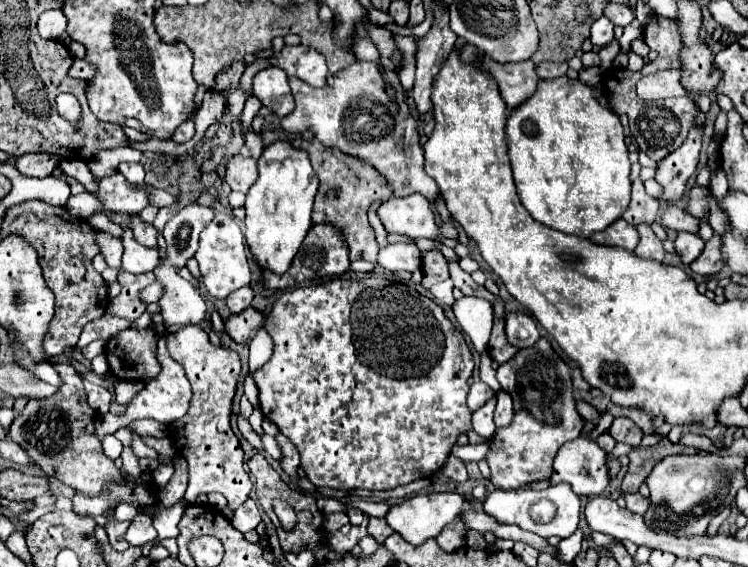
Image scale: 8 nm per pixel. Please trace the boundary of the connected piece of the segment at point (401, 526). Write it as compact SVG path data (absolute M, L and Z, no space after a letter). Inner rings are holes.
M429 492L429 494L415 494L407 500L403 500L401 504L395 504L385 520L387 524L401 534L405 540L409 540L411 544L421 544L427 538L435 538L439 536L439 532L447 526L447 524L455 524L461 522L461 512L465 506L465 498L457 492Z

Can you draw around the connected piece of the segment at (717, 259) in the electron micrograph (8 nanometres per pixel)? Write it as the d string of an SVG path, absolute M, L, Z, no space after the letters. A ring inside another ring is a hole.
M715 234L713 238L709 238L705 242L705 248L701 252L701 256L697 260L693 260L693 264L689 266L695 274L701 276L709 276L709 274L717 274L721 272L721 268L725 266L725 260L721 256L721 238Z

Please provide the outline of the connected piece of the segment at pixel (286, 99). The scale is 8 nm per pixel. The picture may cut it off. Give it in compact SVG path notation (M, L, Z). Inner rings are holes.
M277 66L263 68L253 76L253 94L277 118L285 118L295 108L293 94L287 82L287 74Z

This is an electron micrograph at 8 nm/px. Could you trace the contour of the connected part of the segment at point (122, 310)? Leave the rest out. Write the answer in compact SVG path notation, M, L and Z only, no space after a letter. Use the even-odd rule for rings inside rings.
M121 272L117 280L121 284L121 294L109 302L107 312L133 322L145 312L145 304L139 300L139 290L143 290L147 284L151 284L155 280L155 276L153 276L153 272L149 272L149 274Z

